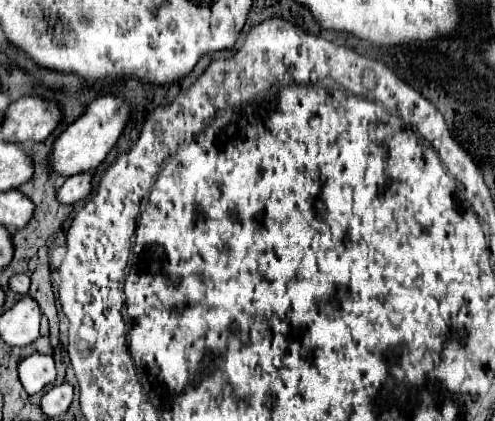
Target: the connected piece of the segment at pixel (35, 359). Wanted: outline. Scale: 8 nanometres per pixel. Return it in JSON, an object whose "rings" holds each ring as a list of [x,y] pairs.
{"rings":[[[33,353],[19,363],[19,379],[29,395],[39,393],[43,387],[55,381],[55,363],[51,355]]]}

